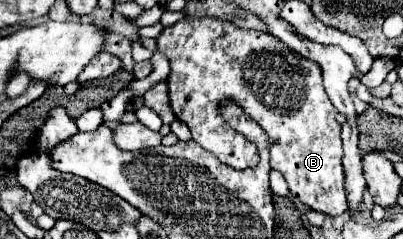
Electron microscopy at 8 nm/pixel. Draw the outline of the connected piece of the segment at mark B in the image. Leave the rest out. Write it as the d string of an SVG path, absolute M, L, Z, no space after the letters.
M184 18L176 22L174 26L168 26L160 32L156 38L158 52L162 52L170 62L170 76L168 76L168 88L170 88L170 106L178 120L182 120L190 132L192 138L212 152L220 162L244 170L252 168L260 162L256 146L252 146L242 134L232 130L230 126L220 126L220 114L216 110L218 102L224 98L236 100L260 126L266 130L270 138L270 166L278 170L284 180L288 182L290 194L320 212L326 212L328 216L336 216L346 212L346 194L344 194L344 172L342 172L342 138L340 138L340 124L336 122L338 110L330 102L326 88L322 84L322 68L318 62L308 60L300 54L294 54L290 48L282 46L272 34L256 32L256 30L244 30L238 28L232 22L226 22L222 18Z

